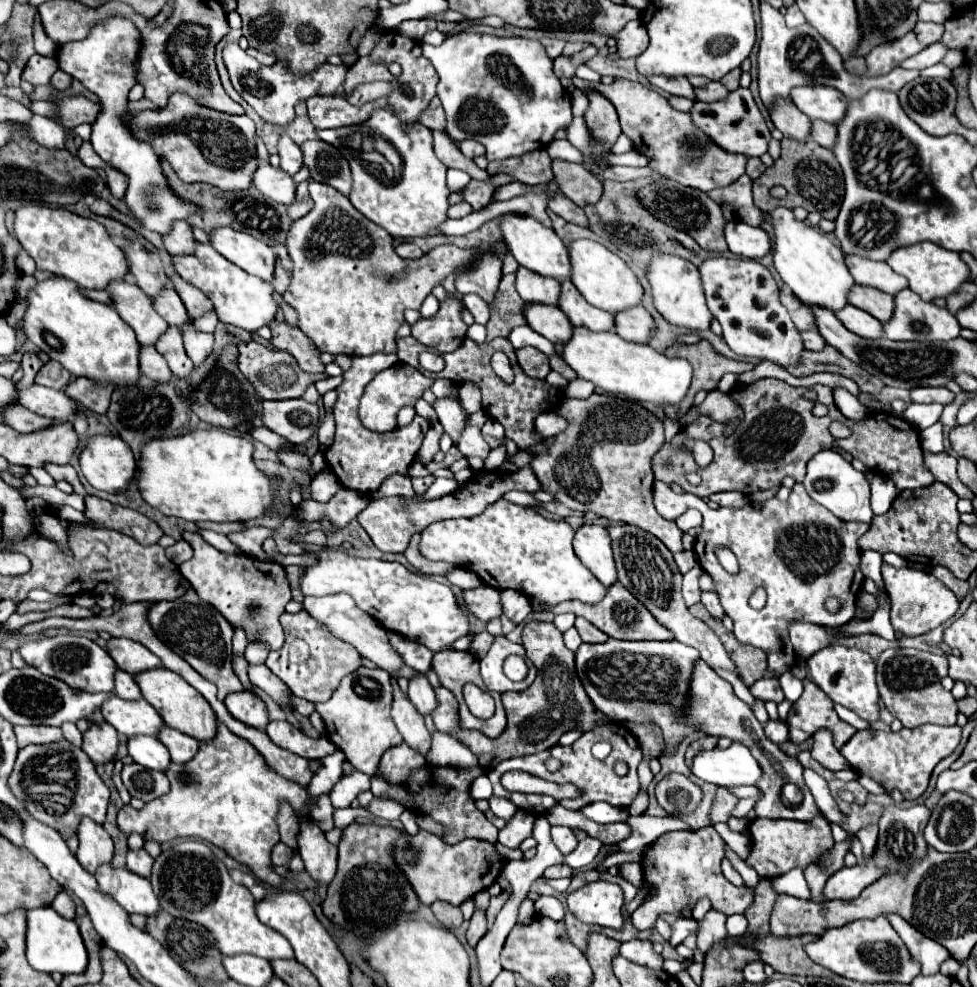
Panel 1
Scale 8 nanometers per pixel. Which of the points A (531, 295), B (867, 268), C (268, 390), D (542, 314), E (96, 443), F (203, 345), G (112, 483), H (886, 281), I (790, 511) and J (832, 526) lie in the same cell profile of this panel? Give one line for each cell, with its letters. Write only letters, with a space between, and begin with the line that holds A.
A
B H
C
D
E G
F
I J

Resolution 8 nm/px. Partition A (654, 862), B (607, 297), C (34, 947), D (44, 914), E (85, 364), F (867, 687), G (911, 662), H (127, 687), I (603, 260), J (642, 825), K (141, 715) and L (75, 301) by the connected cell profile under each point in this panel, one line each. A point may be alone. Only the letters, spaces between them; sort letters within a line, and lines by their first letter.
A
B I
C D
E L
F
G
H
J
K

